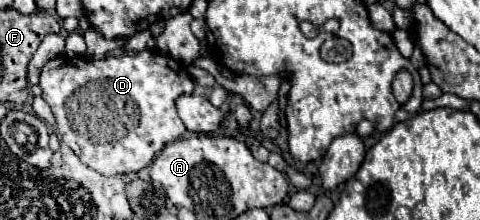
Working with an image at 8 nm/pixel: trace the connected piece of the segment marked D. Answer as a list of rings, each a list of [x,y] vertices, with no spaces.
[[[155,49],[117,53],[93,61],[57,57],[45,63],[39,87],[49,103],[63,143],[91,169],[103,175],[131,175],[153,163],[157,151],[185,133],[175,99],[193,93],[189,71]]]

